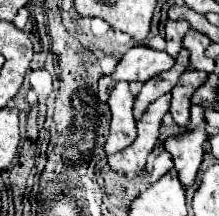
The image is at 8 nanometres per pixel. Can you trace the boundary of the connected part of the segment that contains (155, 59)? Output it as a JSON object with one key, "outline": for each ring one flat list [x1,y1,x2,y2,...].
{"outline":[[149,46,131,48,121,58,115,72,109,76,103,76,99,80,99,100,107,102,111,90,117,82,133,82,133,80,147,82,149,78,153,78,153,74,161,74,163,70,171,70,173,62,175,60,167,52,159,52]]}

